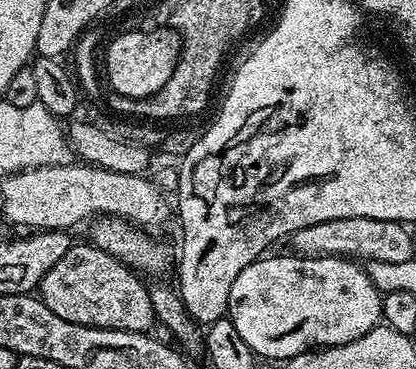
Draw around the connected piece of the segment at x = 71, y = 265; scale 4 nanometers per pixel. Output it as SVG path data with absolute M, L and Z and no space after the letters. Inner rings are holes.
M92 243L85 245L72 244L66 255L55 263L47 275L38 285L37 291L45 306L59 318L71 323L79 323L81 326L95 326L100 329L125 330L132 333L143 333L152 330L156 317L154 308L151 307L149 288L141 283L140 276L130 267L122 264L120 260L103 251Z

